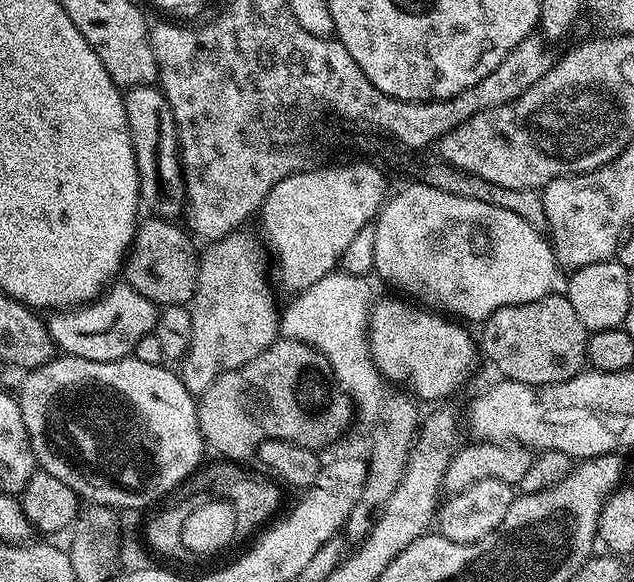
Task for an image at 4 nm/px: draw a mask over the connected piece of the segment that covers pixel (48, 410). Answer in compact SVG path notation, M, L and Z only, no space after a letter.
M59 354L48 364L30 369L17 391L17 399L36 465L53 474L53 478L61 478L91 504L122 510L162 501L205 460L196 397L183 384L182 375L167 368L170 367L141 362L134 354L113 362L89 362Z

